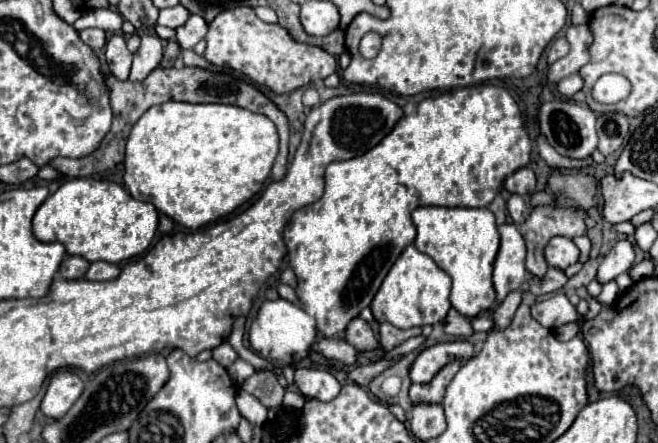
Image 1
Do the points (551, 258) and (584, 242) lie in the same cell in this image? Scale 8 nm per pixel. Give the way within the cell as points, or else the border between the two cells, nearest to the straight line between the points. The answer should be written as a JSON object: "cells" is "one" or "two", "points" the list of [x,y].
{"cells":"two","points":[[573,240],[574,244],[576,244],[576,246],[578,246],[578,248],[580,249],[579,261]]}

